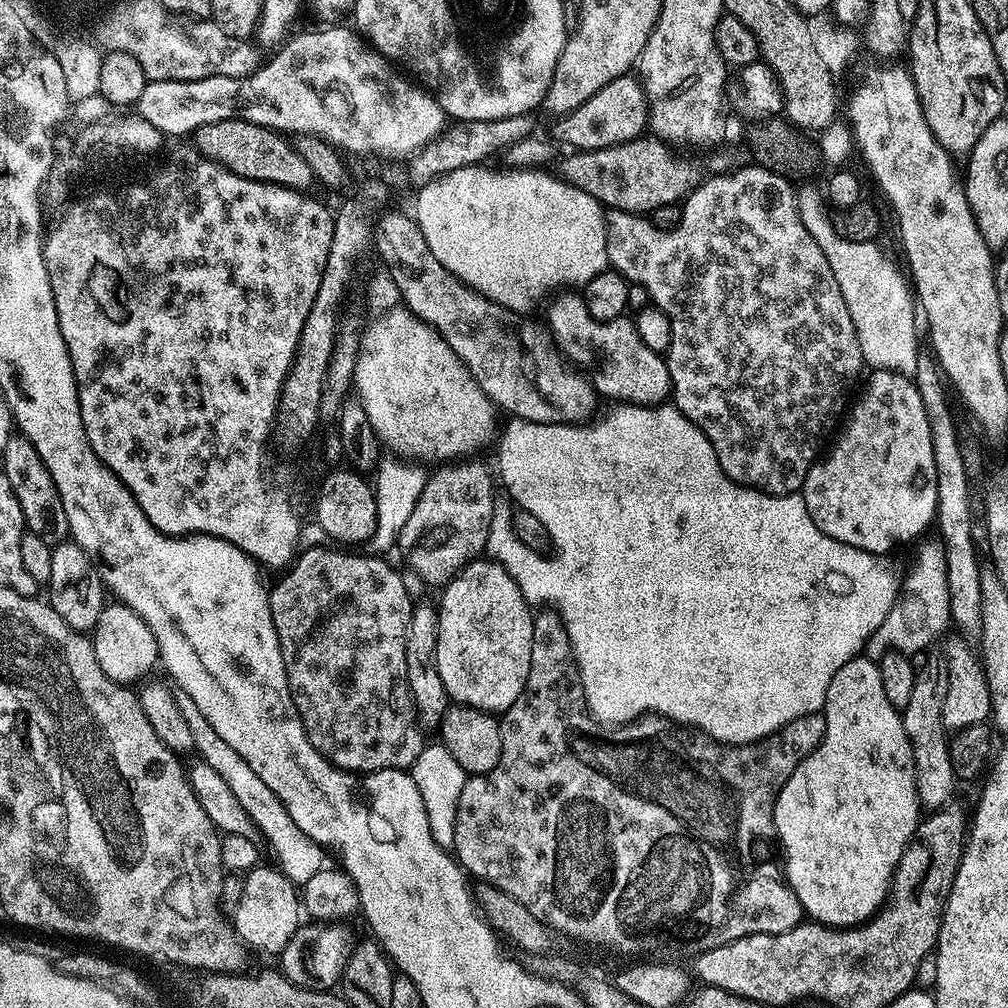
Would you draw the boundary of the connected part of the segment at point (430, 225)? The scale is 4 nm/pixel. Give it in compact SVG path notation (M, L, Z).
M475 166L456 169L447 176L440 176L436 180L425 183L416 200L420 203L420 216L426 242L430 246L430 251L434 257L446 266L446 270L455 272L459 275L463 284L471 286L475 292L481 292L489 300L495 300L502 307L509 310L528 307L532 300L539 298L543 292L551 293L553 290L563 289L565 286L583 286L590 282L595 275L609 267L608 255L606 254L606 230L608 221L606 219L606 209L590 194L578 190L573 184L559 175L544 172L545 170L499 170L500 172L490 172L482 170L484 168Z

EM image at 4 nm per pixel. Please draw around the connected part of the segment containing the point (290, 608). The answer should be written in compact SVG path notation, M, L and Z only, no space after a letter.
M328 546L332 548L308 548L299 553L293 559L290 567L283 573L284 576L276 585L271 585L269 594L268 594L268 605L270 606L270 614L272 615L272 621L274 622L274 630L278 634L278 646L282 650L282 662L286 666L286 678L288 679L288 685L290 686L290 694L292 695L292 701L294 706L298 710L298 714L302 718L304 723L304 729L306 734L310 738L310 742L314 745L317 750L323 754L324 757L331 763L336 765L337 768L343 768L346 772L354 772L357 774L367 774L370 772L377 772L383 768L399 768L401 770L411 769L412 765L415 764L418 754L422 754L426 743L426 737L423 736L420 731L422 731L422 725L418 719L418 713L416 710L416 703L412 697L412 691L410 690L410 682L406 678L406 634L408 633L408 623L412 617L412 610L414 607L414 600L411 600L408 597L408 588L404 585L404 576L401 573L395 572L387 565L387 562L384 558L381 558L376 554L367 554L368 556L359 556L359 551L356 550L345 550L340 546Z

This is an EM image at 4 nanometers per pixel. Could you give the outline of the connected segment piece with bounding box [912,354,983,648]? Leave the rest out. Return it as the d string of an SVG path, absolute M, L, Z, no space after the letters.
M929 354L927 358L918 358L918 370L912 377L916 382L916 388L922 395L923 406L926 407L927 416L930 418L931 441L934 445L935 469L938 471L938 502L936 503L936 530L940 532L940 542L946 558L947 589L950 597L950 612L952 624L957 628L957 636L967 647L979 647L982 638L982 606L981 606L981 578L982 569L978 562L976 546L972 530L972 514L970 512L970 490L968 488L968 474L966 472L966 456L963 454L960 443L961 439L956 432L956 422L952 416L950 406L946 400L947 391L945 387L938 387L936 374L932 370Z

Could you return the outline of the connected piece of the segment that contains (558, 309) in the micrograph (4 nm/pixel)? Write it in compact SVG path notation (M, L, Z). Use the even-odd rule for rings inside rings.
M564 290L553 295L552 305L548 308L546 328L563 359L568 362L573 360L577 364L575 367L586 374L593 389L608 400L616 400L612 402L665 403L672 391L667 359L661 353L650 350L650 346L638 338L635 323L627 315L598 321L591 316L583 295L576 293L575 296L572 292L575 291Z

